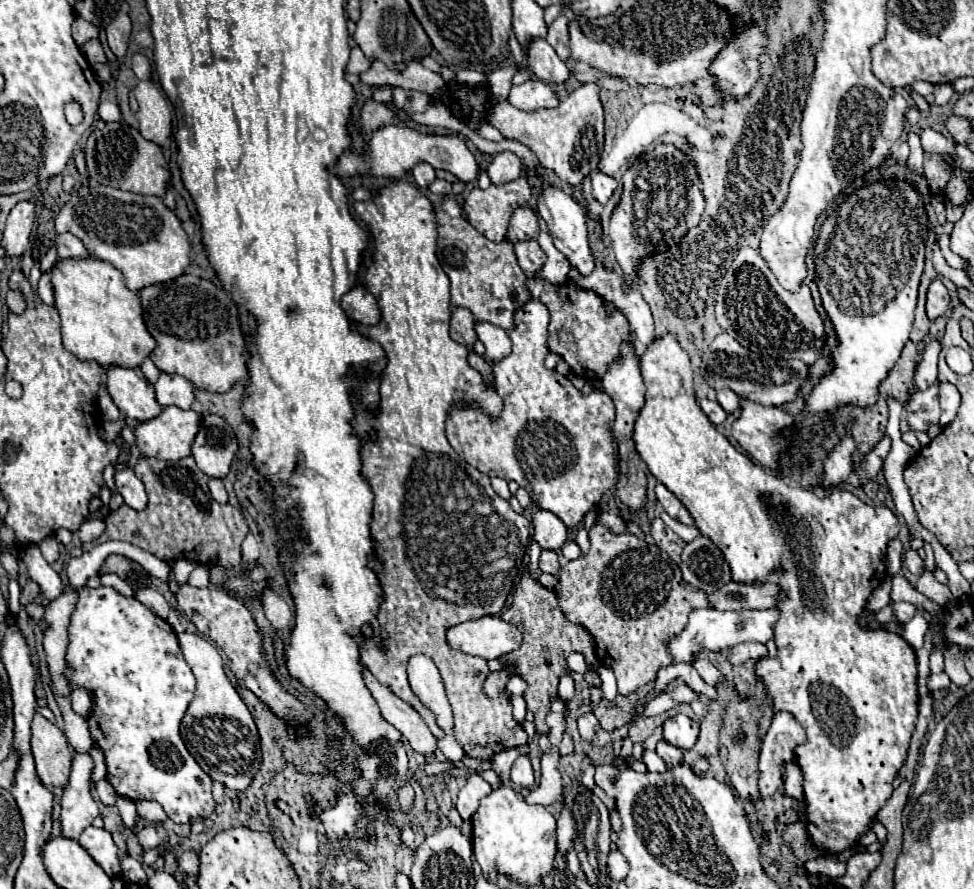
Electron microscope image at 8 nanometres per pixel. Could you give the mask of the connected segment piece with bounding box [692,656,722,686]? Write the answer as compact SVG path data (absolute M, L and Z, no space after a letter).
M694 656L692 666L694 666L694 668L696 668L696 672L704 678L704 682L708 682L708 684L712 684L712 686L716 686L716 684L722 680L722 674L718 672L718 668L716 668L716 666L712 666L706 658Z

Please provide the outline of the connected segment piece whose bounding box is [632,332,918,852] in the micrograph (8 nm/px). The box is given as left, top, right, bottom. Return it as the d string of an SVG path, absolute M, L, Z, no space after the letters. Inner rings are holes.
M664 332L660 338L652 340L646 348L646 352L642 356L638 356L640 360L640 370L642 370L642 378L644 378L644 386L646 386L646 404L640 410L636 424L634 424L634 444L636 450L640 454L640 458L646 462L648 470L652 472L652 476L662 482L670 492L676 494L676 498L688 508L688 512L694 518L694 524L698 526L698 530L708 536L724 554L724 558L728 560L730 568L732 568L732 580L736 582L752 582L752 580L772 580L776 584L780 584L786 592L788 592L788 600L778 604L778 610L782 610L782 618L778 618L778 626L774 626L774 640L778 646L778 654L774 658L762 658L756 664L756 674L764 680L772 702L774 702L774 710L786 710L790 712L806 730L808 742L804 746L796 748L796 764L800 766L802 774L804 774L804 802L806 802L806 816L808 816L808 834L810 834L810 842L830 850L830 852L842 852L844 848L852 846L860 834L864 834L870 824L874 822L874 814L884 806L884 802L890 798L892 794L892 780L894 774L902 768L904 760L906 760L906 752L908 752L908 744L910 744L910 736L914 730L914 722L918 716L918 692L916 692L916 654L914 650L910 650L910 646L906 646L906 640L900 638L894 632L888 630L874 630L874 632L866 632L858 626L858 616L862 614L864 606L866 606L866 598L870 596L872 590L876 590L880 586L880 582L884 580L884 566L886 566L886 546L890 540L896 538L898 530L900 530L900 522L898 518L892 514L890 508L886 506L868 506L864 504L860 498L856 498L852 492L848 490L834 490L830 492L826 498L818 498L812 490L802 490L802 488L790 488L786 482L778 480L772 474L766 474L760 466L752 464L744 454L740 454L726 436L722 436L714 424L706 418L706 414L698 408L696 398L694 398L694 388L692 388L692 366L690 366L690 358L688 352L680 346L676 334L672 332Z

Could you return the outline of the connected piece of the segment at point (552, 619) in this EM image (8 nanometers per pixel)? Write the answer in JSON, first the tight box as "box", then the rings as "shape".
{"box":[484,572,601,734],"shape":[[[524,572],[516,592],[514,592],[514,602],[508,608],[508,612],[502,612],[502,618],[510,624],[516,624],[522,634],[524,634],[524,642],[518,650],[514,650],[514,654],[506,654],[502,656],[504,662],[510,664],[510,668],[494,672],[490,678],[486,678],[484,682],[484,690],[486,696],[494,698],[498,696],[498,690],[502,690],[508,682],[508,676],[518,674],[520,678],[524,678],[528,682],[528,690],[524,692],[524,700],[528,704],[528,710],[534,712],[534,724],[538,728],[538,734],[548,734],[550,728],[546,726],[546,716],[550,712],[550,700],[552,696],[557,694],[559,678],[565,672],[570,671],[567,665],[567,654],[565,649],[572,652],[582,653],[587,663],[587,682],[591,687],[601,687],[600,677],[593,671],[594,664],[598,661],[596,658],[595,644],[592,640],[592,634],[578,624],[568,622],[560,610],[556,608],[556,594],[546,590],[536,578],[530,576],[530,572]]]}

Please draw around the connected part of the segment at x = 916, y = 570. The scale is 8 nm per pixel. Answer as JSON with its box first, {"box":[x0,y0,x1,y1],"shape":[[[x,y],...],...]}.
{"box":[904,550,922,574],"shape":[[[906,550],[904,552],[904,566],[912,572],[912,574],[920,574],[922,572],[922,560],[918,556],[916,550]]]}

